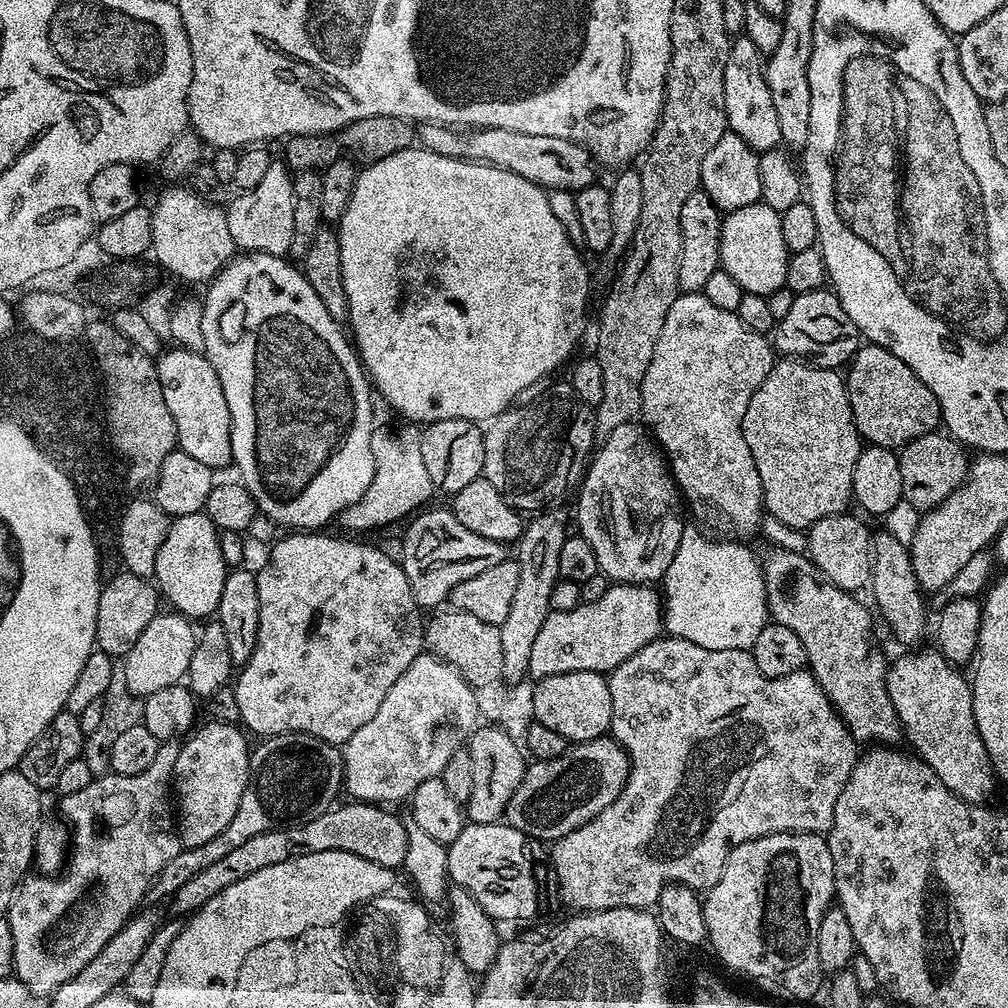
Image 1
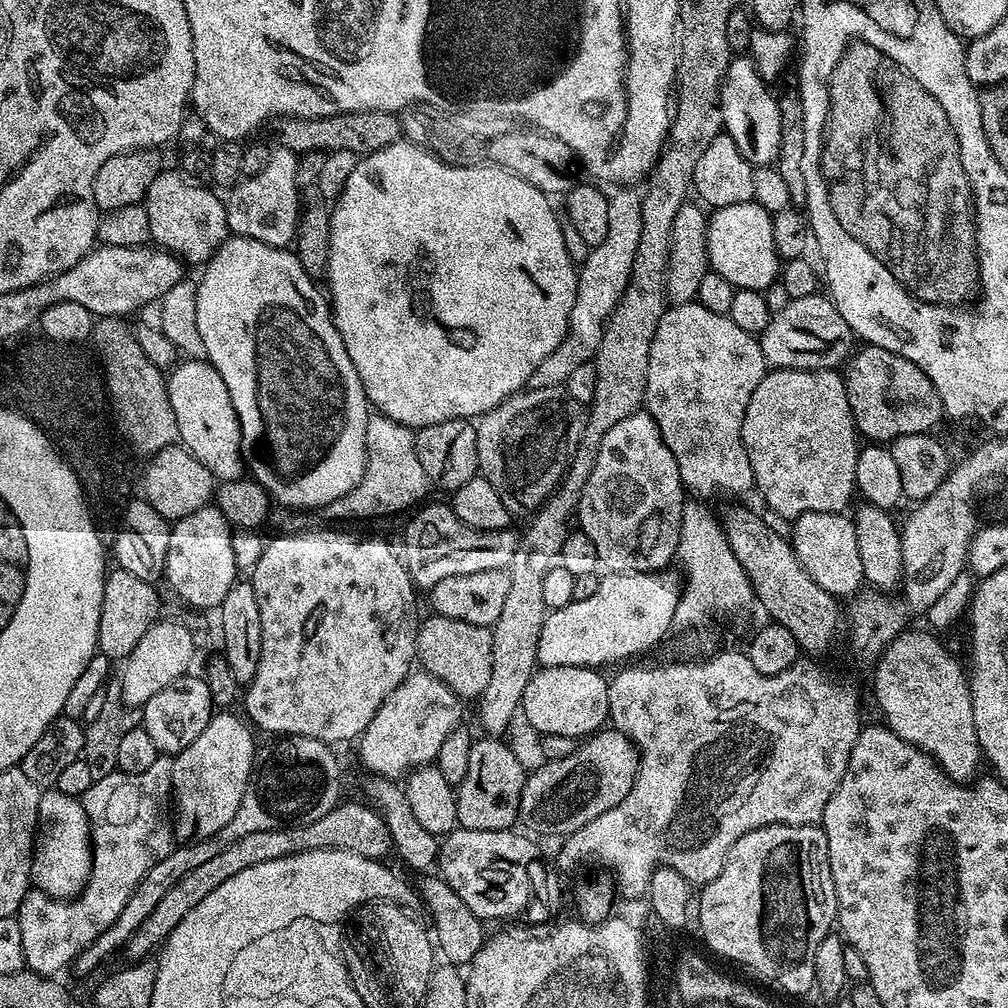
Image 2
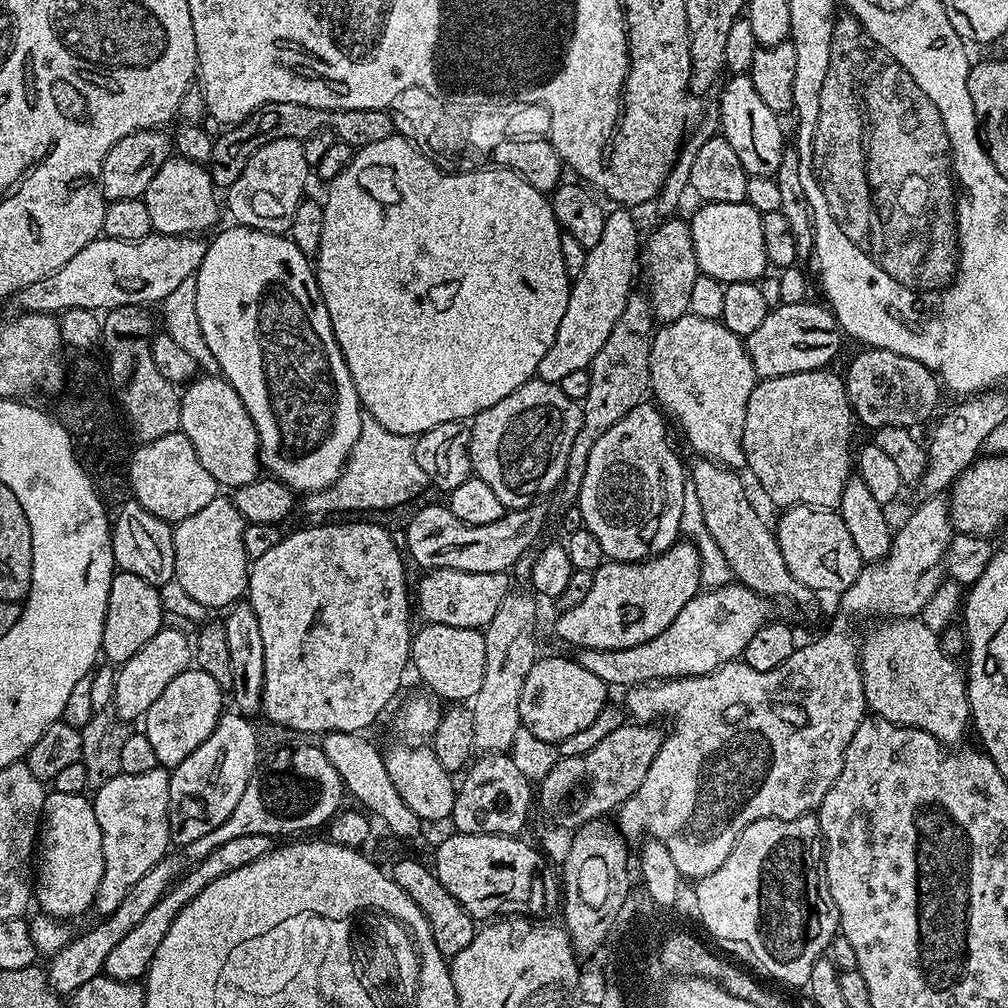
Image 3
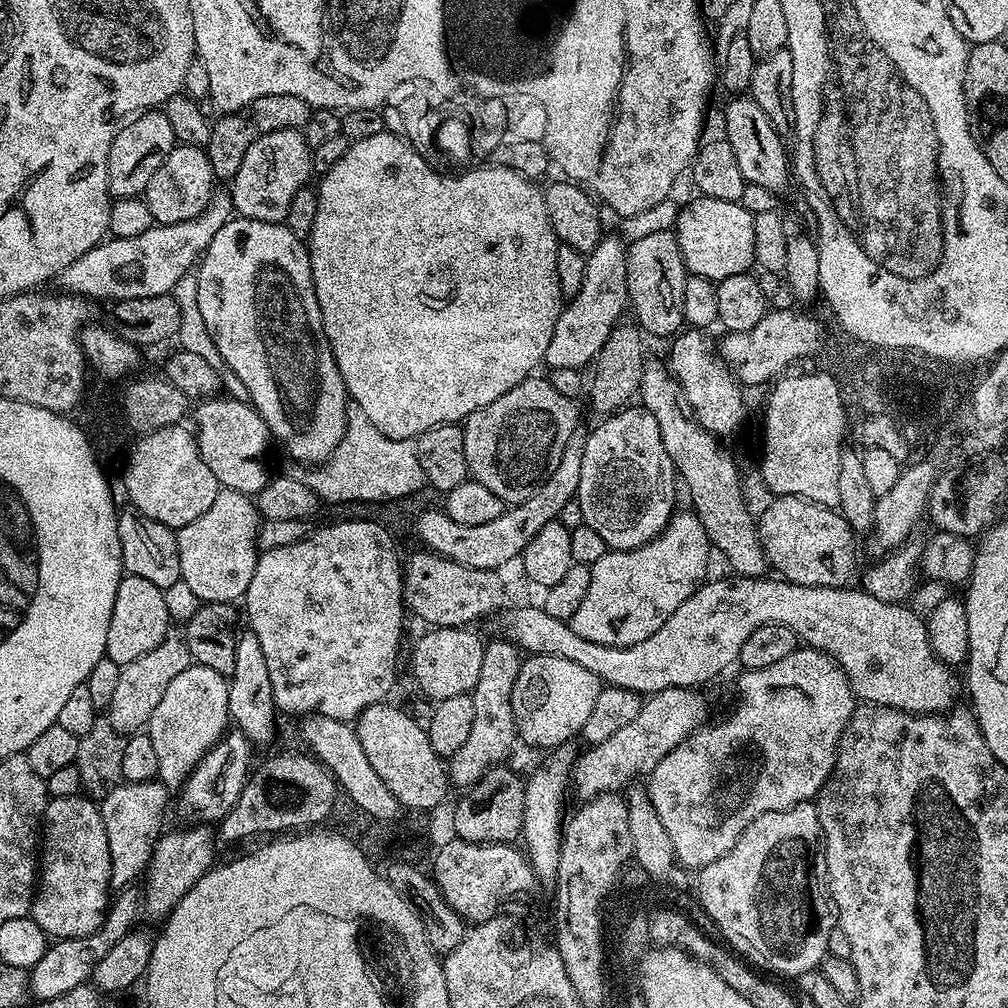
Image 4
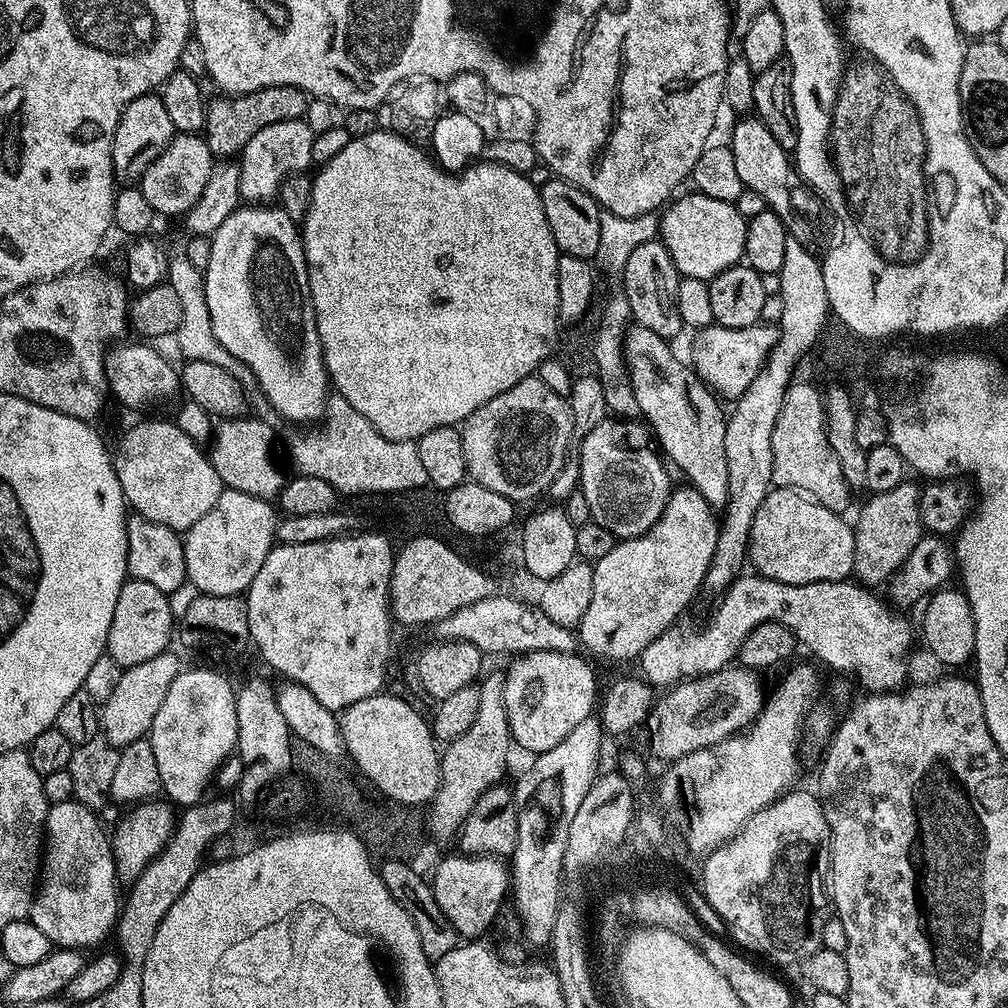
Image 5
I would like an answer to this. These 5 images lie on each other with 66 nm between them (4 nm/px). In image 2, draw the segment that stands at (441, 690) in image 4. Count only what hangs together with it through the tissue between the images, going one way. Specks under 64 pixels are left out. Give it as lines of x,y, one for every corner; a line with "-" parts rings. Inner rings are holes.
428,614
421,619
416,639
416,660
419,667
441,680
461,701
475,701
490,683
490,670
494,667
494,638
491,627
474,626
458,618

